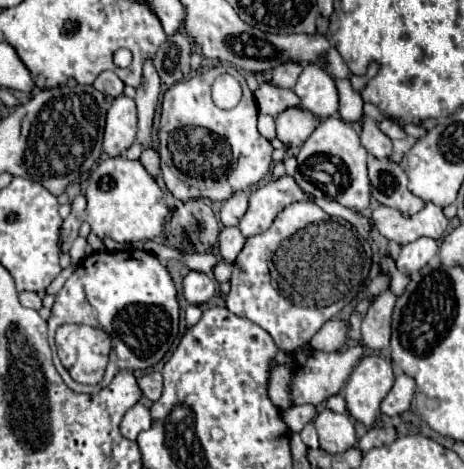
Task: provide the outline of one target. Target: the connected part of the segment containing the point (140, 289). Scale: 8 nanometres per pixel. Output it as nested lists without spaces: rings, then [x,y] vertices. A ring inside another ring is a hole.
[[[128,249],[120,253],[112,251],[92,253],[66,279],[64,287],[56,297],[56,303],[52,305],[52,313],[48,319],[48,343],[54,353],[54,367],[72,391],[98,393],[100,389],[110,385],[116,373],[124,369],[130,371],[150,369],[158,361],[162,361],[178,337],[178,321],[180,319],[178,319],[178,299],[174,281],[168,269],[154,255],[142,249]],[[94,321],[102,325],[102,329],[110,335],[110,339],[114,337],[112,363],[108,363],[106,375],[98,385],[82,385],[76,383],[68,375],[68,371],[60,365],[60,359],[56,359],[54,331],[62,323],[84,323],[94,327]]]

